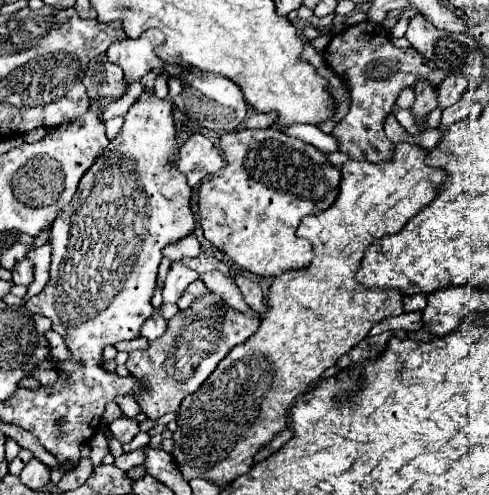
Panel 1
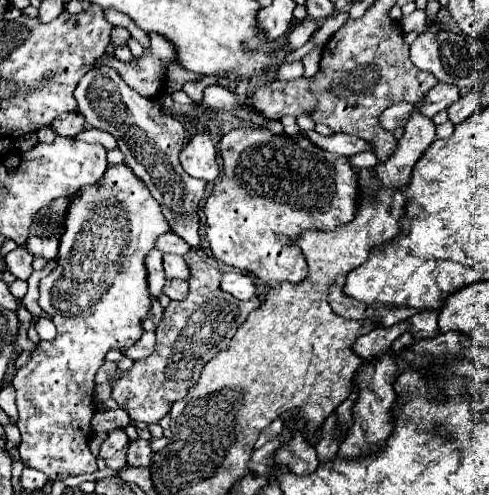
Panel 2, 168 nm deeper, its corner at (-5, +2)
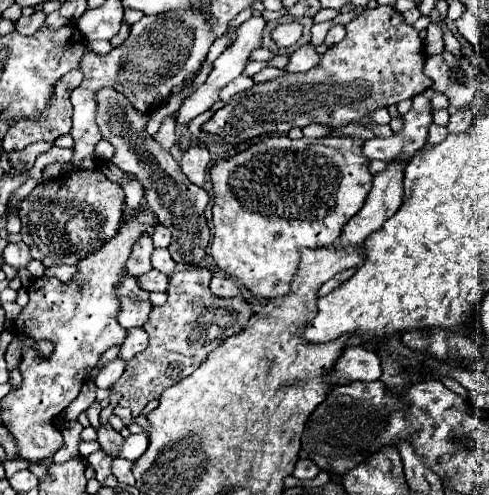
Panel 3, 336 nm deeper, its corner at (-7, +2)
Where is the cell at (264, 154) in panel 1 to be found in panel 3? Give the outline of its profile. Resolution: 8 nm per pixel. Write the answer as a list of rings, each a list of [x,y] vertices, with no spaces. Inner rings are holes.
[[[269,135],[229,159],[217,159],[209,177],[215,193],[211,255],[219,269],[239,279],[257,299],[287,295],[299,267],[299,249],[333,245],[341,237],[347,221],[359,213],[371,191],[373,175],[367,169],[369,161],[363,159],[361,145],[361,139],[351,137],[289,139],[287,135]]]

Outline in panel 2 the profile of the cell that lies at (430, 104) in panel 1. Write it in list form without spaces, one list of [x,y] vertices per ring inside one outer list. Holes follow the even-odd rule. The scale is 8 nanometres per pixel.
[[[413,113],[413,117],[405,125],[405,133],[397,143],[393,155],[375,167],[375,177],[379,187],[403,189],[411,179],[411,169],[417,163],[419,155],[433,143],[435,139],[435,123],[421,113]]]

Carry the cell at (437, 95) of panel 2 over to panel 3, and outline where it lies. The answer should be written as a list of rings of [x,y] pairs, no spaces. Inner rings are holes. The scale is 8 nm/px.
[[[433,89],[419,93],[413,99],[411,111],[405,115],[405,127],[399,133],[393,133],[387,139],[373,137],[365,141],[363,155],[367,159],[381,159],[385,163],[389,161],[409,161],[411,155],[421,149],[427,141],[427,129],[433,123],[431,115],[431,97],[435,95]]]

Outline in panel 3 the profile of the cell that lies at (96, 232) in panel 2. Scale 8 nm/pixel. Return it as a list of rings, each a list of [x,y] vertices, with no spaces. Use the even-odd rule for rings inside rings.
[[[137,209],[131,217],[121,217],[117,235],[103,243],[97,251],[77,261],[77,273],[71,281],[61,283],[57,277],[39,277],[29,285],[29,305],[15,321],[15,331],[33,337],[35,341],[51,341],[53,353],[41,357],[33,347],[23,347],[19,363],[23,383],[1,401],[1,417],[5,427],[13,433],[19,453],[27,461],[51,459],[63,447],[63,433],[55,415],[77,399],[85,385],[85,375],[97,365],[99,357],[127,339],[127,329],[117,321],[121,311],[117,289],[127,277],[127,259],[131,247],[141,235],[149,235],[157,225],[155,213]]]

